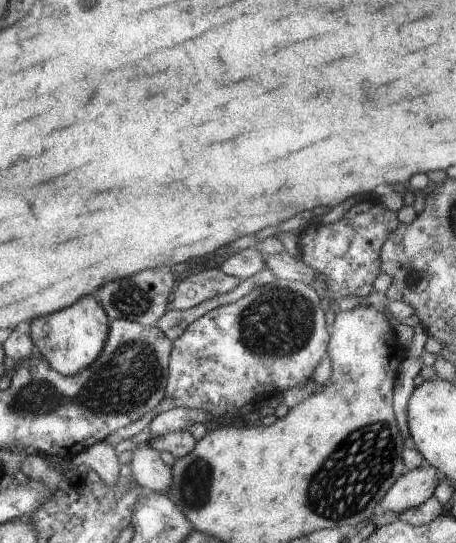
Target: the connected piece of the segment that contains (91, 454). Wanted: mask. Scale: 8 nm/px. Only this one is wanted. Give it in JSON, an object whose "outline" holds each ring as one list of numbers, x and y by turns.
{"outline":[[107,441,96,442,95,445,84,448,75,457,71,457,71,466,87,464,94,470,108,485,114,485,119,478,120,463,117,452]]}

